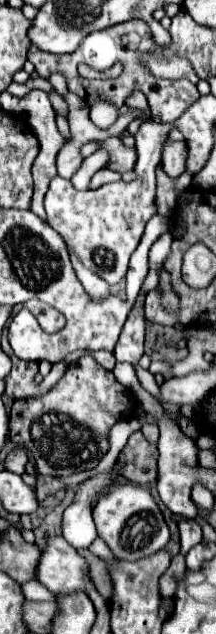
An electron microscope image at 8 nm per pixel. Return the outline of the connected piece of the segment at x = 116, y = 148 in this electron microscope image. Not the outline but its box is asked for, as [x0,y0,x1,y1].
[98,137,136,173]

